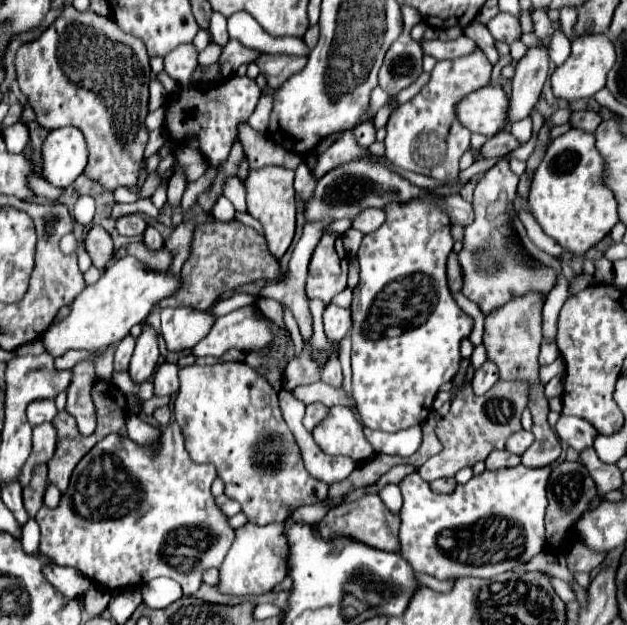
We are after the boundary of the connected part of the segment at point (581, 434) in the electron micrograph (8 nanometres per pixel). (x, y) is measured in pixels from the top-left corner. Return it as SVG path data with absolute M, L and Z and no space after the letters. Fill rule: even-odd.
M561 414L561 418L557 420L555 432L565 446L575 448L577 452L589 448L597 434L595 428L591 428L591 424L585 424L585 420L579 420L575 416L565 416L565 414Z

